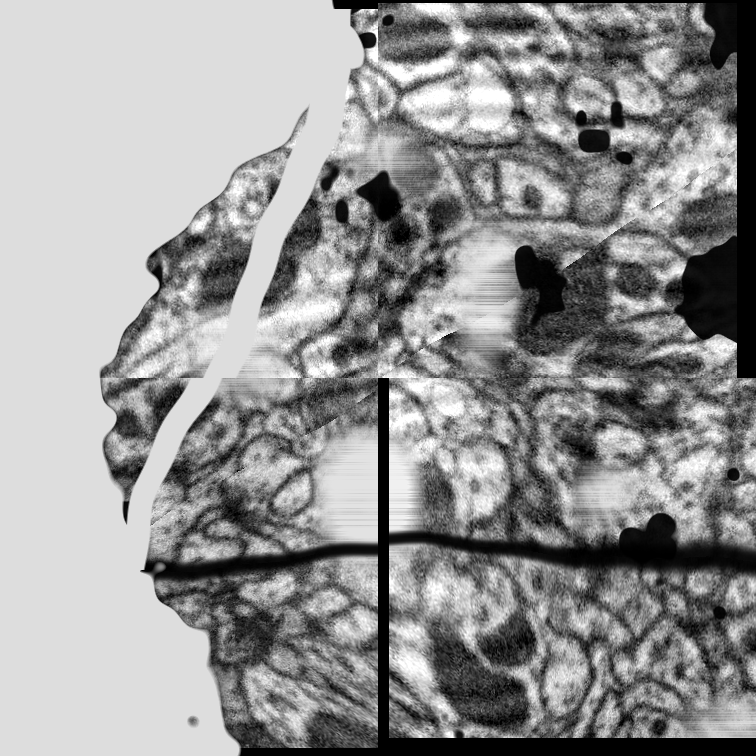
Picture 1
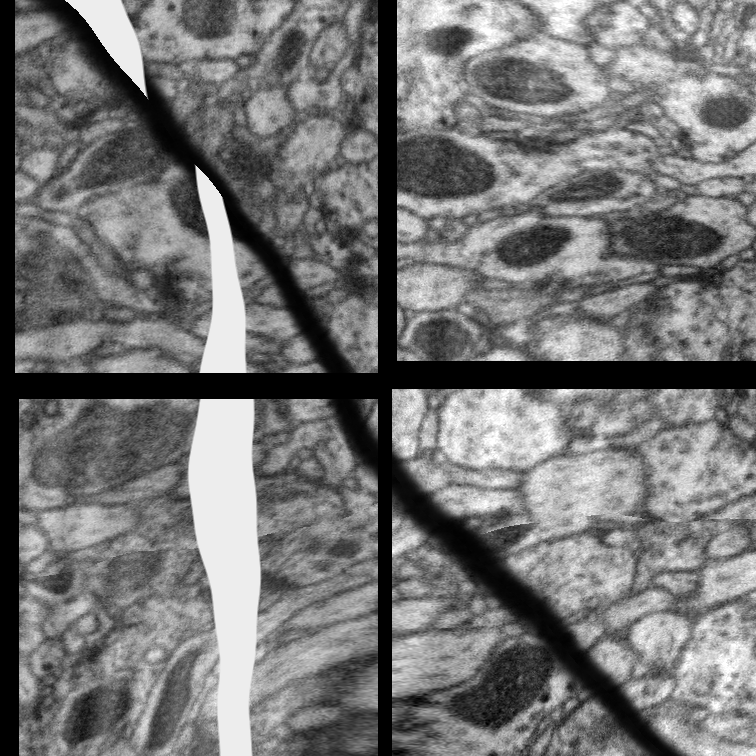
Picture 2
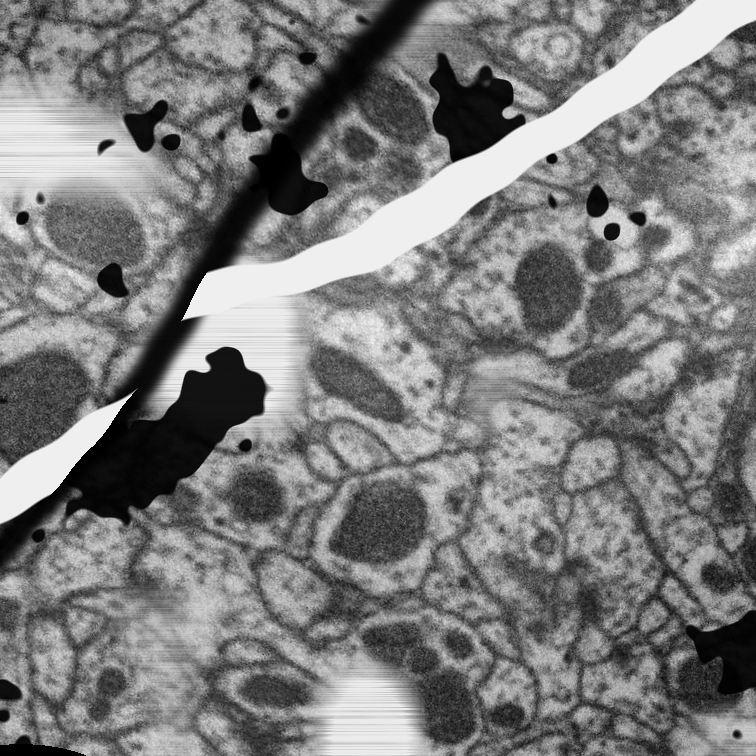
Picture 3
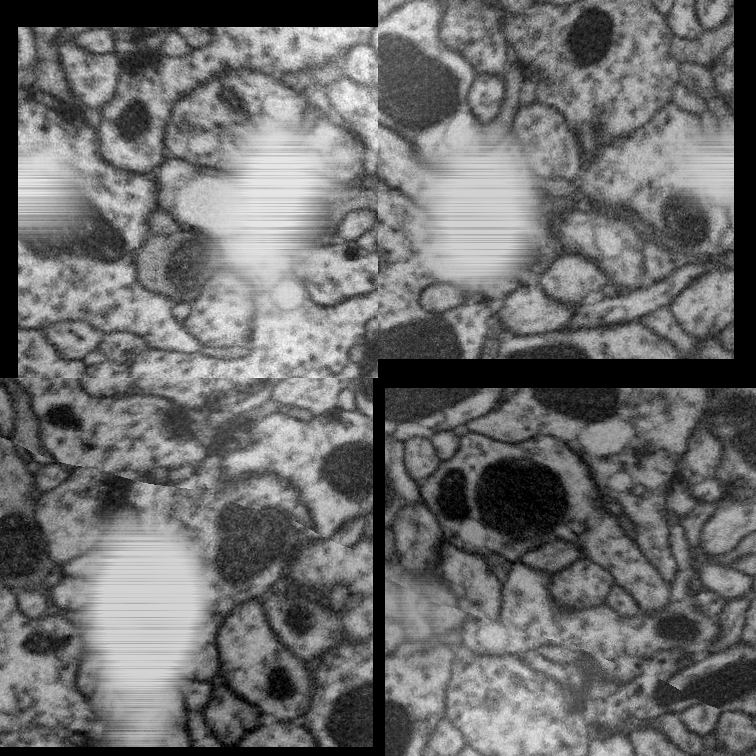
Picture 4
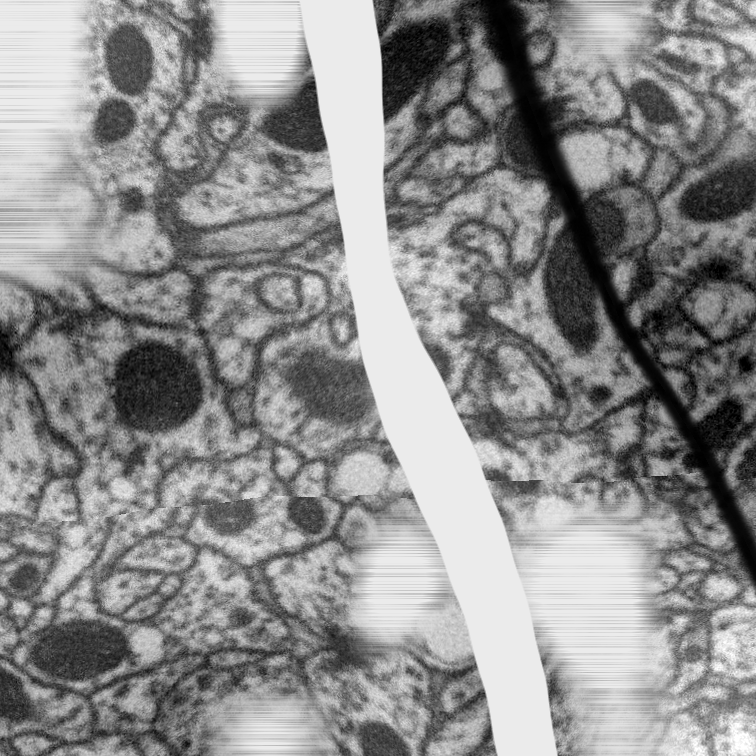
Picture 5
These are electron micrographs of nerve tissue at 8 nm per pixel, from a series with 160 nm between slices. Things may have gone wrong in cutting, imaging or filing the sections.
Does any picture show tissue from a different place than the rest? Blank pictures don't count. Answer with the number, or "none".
2

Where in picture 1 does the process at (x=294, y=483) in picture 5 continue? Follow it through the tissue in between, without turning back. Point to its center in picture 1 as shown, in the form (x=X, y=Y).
(x=396, y=413)

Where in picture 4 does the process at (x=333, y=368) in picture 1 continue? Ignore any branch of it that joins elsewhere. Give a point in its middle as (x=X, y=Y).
(x=527, y=311)

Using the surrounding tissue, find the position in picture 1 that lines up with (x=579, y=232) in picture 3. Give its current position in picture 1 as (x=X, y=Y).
(x=605, y=251)

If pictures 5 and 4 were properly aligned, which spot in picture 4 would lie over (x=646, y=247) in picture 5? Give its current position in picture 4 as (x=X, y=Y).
(x=147, y=284)

